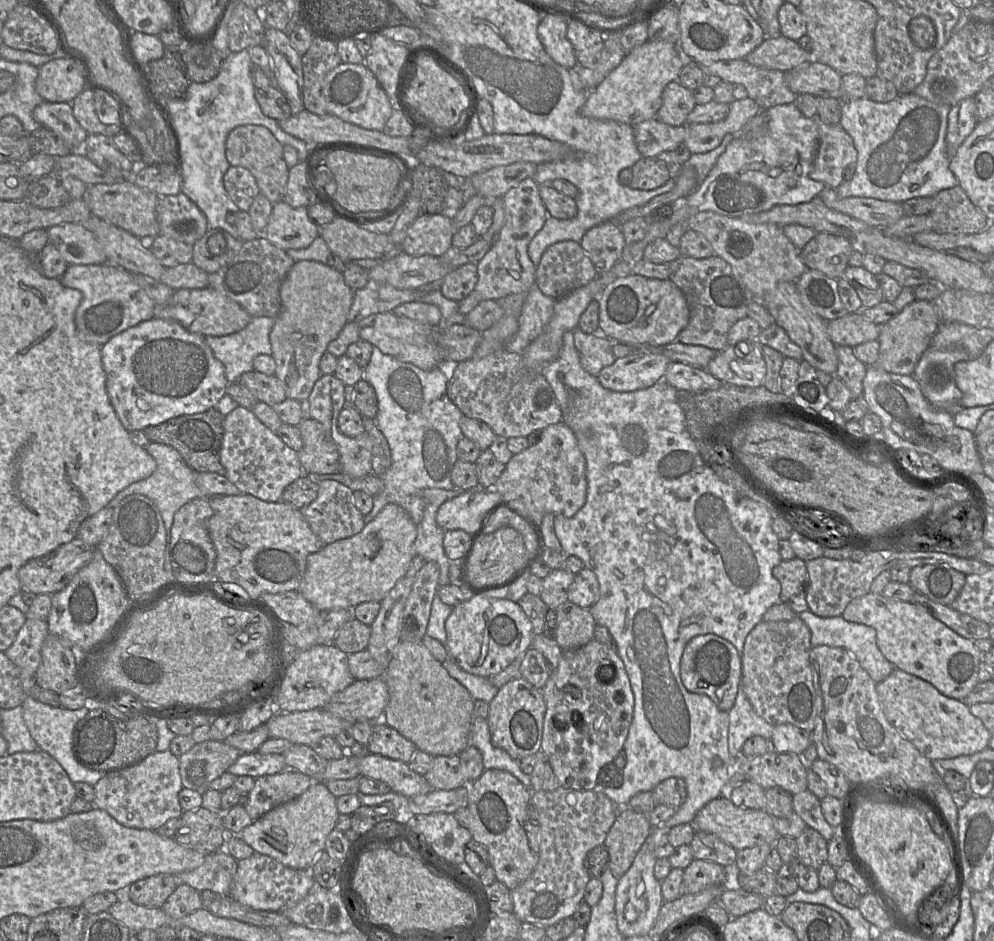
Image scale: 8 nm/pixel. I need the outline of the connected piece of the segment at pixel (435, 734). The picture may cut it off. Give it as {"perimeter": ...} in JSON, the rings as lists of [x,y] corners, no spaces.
{"perimeter":[[[400,641],[384,672],[389,702],[382,721],[411,741],[418,750],[435,756],[459,755],[470,745],[474,699],[452,678],[423,642]]]}

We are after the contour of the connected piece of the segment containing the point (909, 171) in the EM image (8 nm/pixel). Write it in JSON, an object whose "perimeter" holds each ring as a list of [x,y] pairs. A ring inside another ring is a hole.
{"perimeter":[[[914,93],[898,95],[894,100],[885,103],[875,102],[867,97],[843,100],[840,126],[852,138],[858,156],[853,178],[843,181],[835,189],[838,196],[902,203],[912,198],[935,197],[942,190],[958,186],[958,180],[949,169],[951,158],[946,146],[948,115],[951,108],[949,105],[930,102]]]}

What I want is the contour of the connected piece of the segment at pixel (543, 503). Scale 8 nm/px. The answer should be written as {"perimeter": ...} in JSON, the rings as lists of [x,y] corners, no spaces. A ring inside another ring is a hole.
{"perimeter":[[[563,421],[545,427],[536,444],[512,456],[493,489],[500,494],[502,500],[524,510],[541,534],[540,525],[546,514],[567,518],[574,516],[585,504],[587,496],[586,460],[574,432]]]}

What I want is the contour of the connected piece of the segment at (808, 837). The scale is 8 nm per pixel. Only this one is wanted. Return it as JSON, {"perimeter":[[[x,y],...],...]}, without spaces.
{"perimeter":[[[807,827],[797,838],[797,857],[808,868],[818,870],[828,857],[828,841],[816,830]]]}

